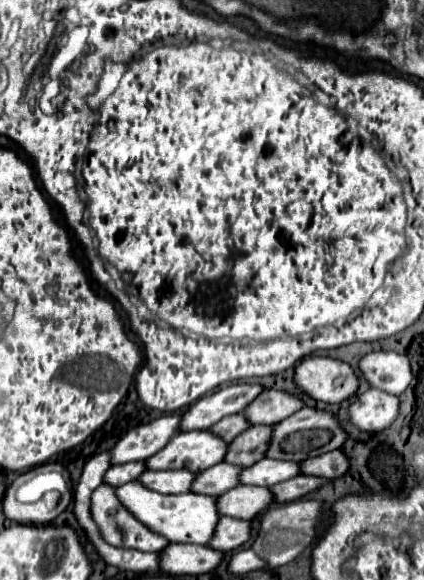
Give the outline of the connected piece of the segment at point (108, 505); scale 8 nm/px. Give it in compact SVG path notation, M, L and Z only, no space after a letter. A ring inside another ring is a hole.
M103 485L91 495L91 513L101 527L103 539L113 547L131 547L137 551L161 551L167 545L163 535L151 531L133 513L129 513L119 497L117 487Z

